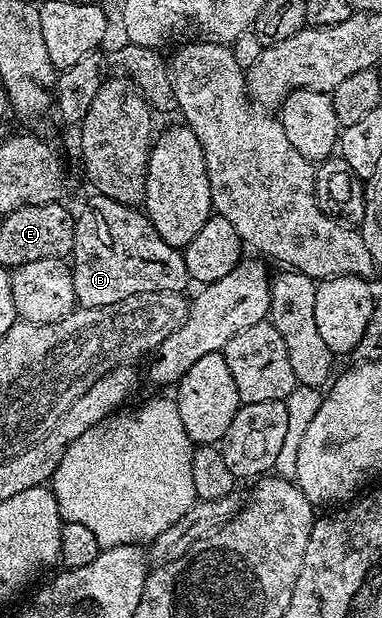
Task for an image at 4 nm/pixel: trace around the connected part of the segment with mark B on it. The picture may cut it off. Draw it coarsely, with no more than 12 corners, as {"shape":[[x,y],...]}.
{"shape":[[105,195],[75,216],[79,306],[187,292],[183,250]]}

